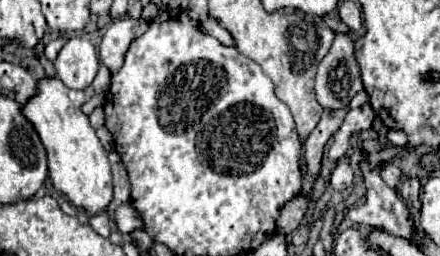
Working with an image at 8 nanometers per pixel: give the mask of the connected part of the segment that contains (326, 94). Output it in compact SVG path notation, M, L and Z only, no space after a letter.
M335 34L329 54L317 68L317 102L323 108L343 108L359 90L363 90L363 82L353 54L353 40L349 34Z

